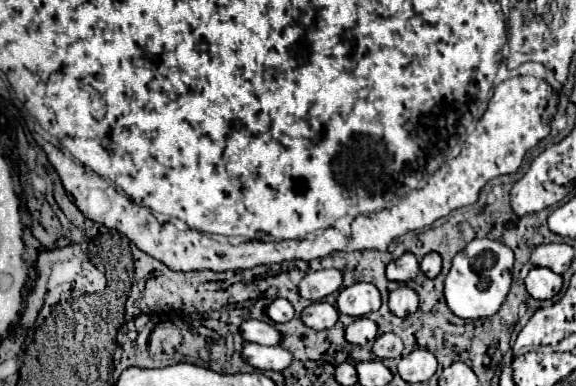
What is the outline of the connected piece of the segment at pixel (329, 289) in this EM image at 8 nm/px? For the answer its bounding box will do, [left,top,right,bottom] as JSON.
[299,268,343,300]

